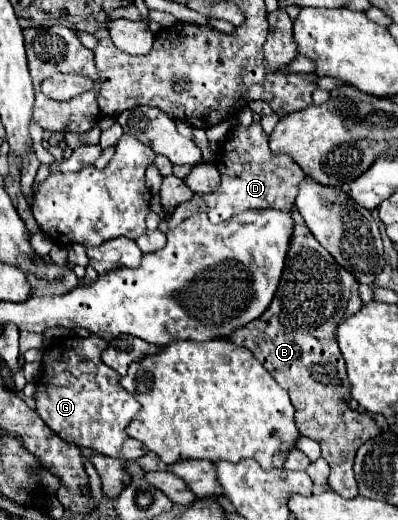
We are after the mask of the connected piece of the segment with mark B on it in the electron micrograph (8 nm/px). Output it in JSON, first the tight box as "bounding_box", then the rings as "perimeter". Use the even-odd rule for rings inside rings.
{"bounding_box":[229,225,381,497],"perimeter":[[[295,225],[277,295],[261,319],[239,327],[229,337],[231,343],[247,347],[289,393],[295,407],[295,425],[301,435],[321,445],[321,457],[331,467],[329,487],[341,497],[359,495],[353,475],[355,453],[365,441],[381,433],[371,417],[349,409],[349,379],[337,345],[337,325],[361,307],[357,279],[337,265],[305,225]]]}

